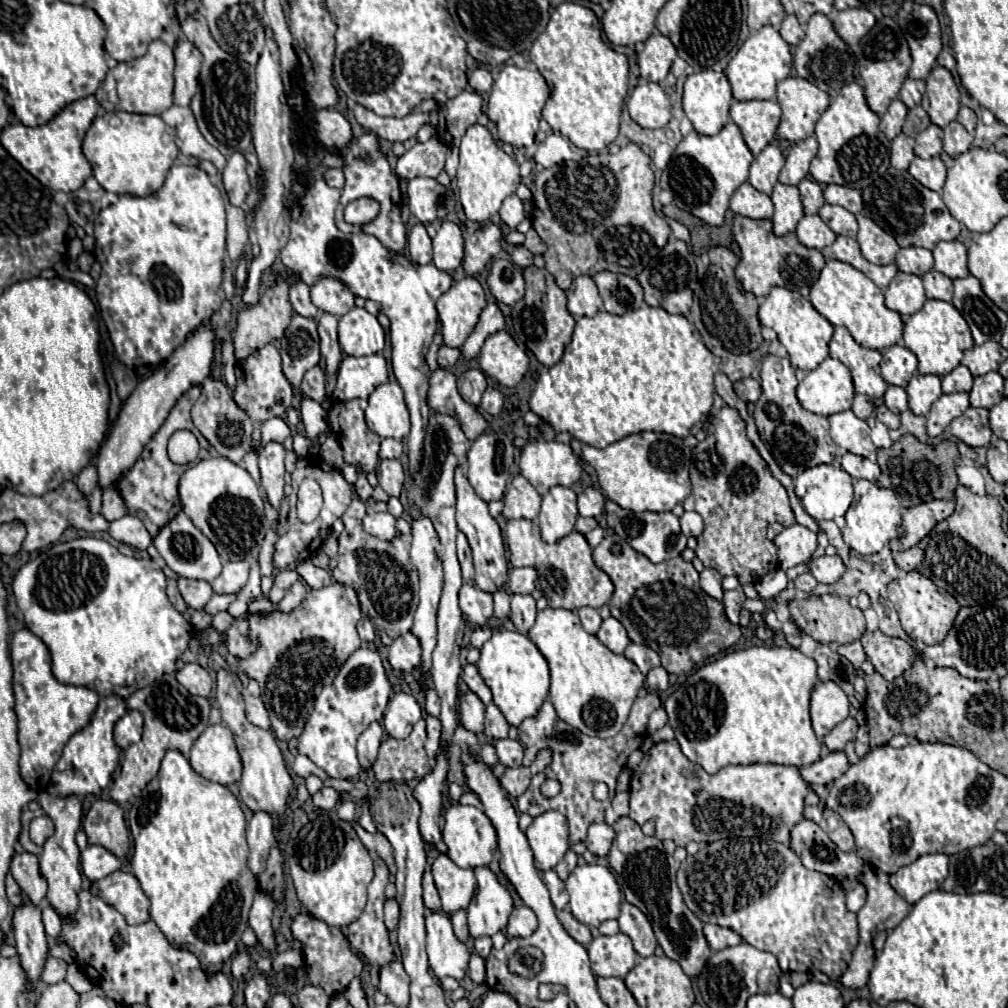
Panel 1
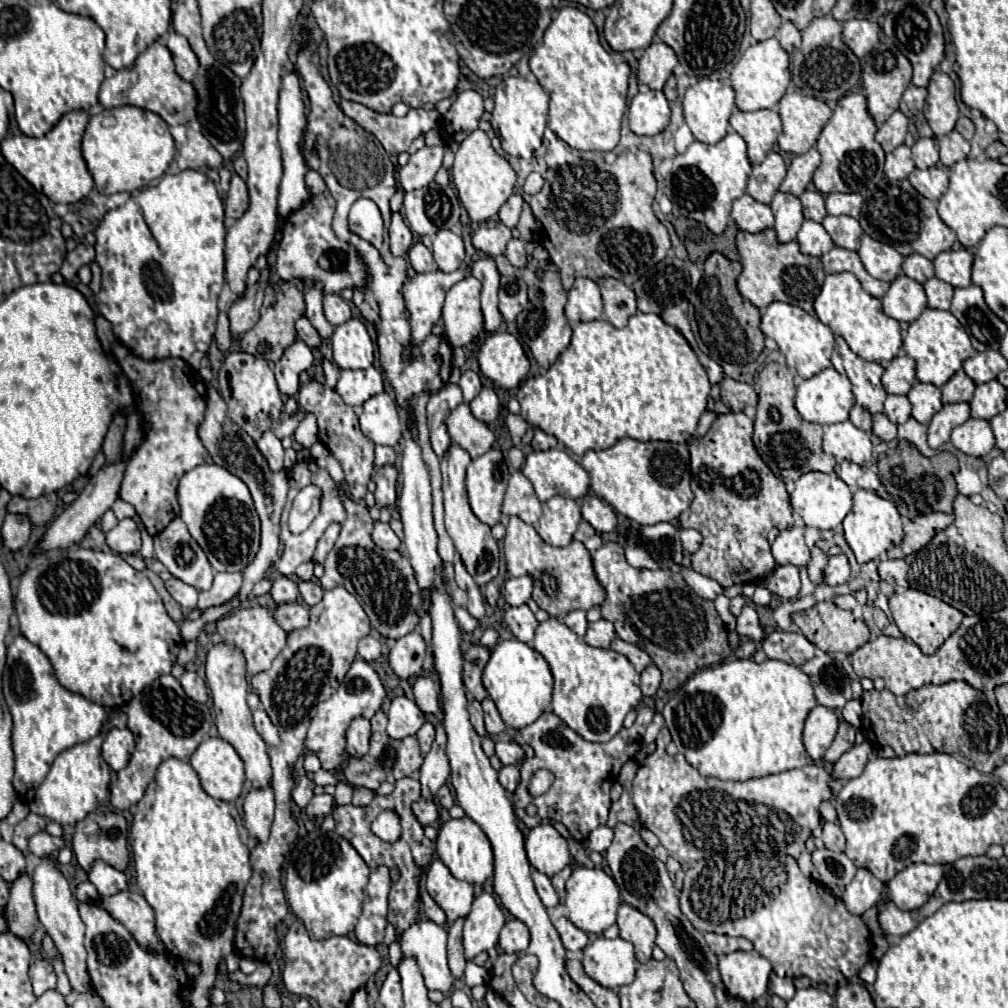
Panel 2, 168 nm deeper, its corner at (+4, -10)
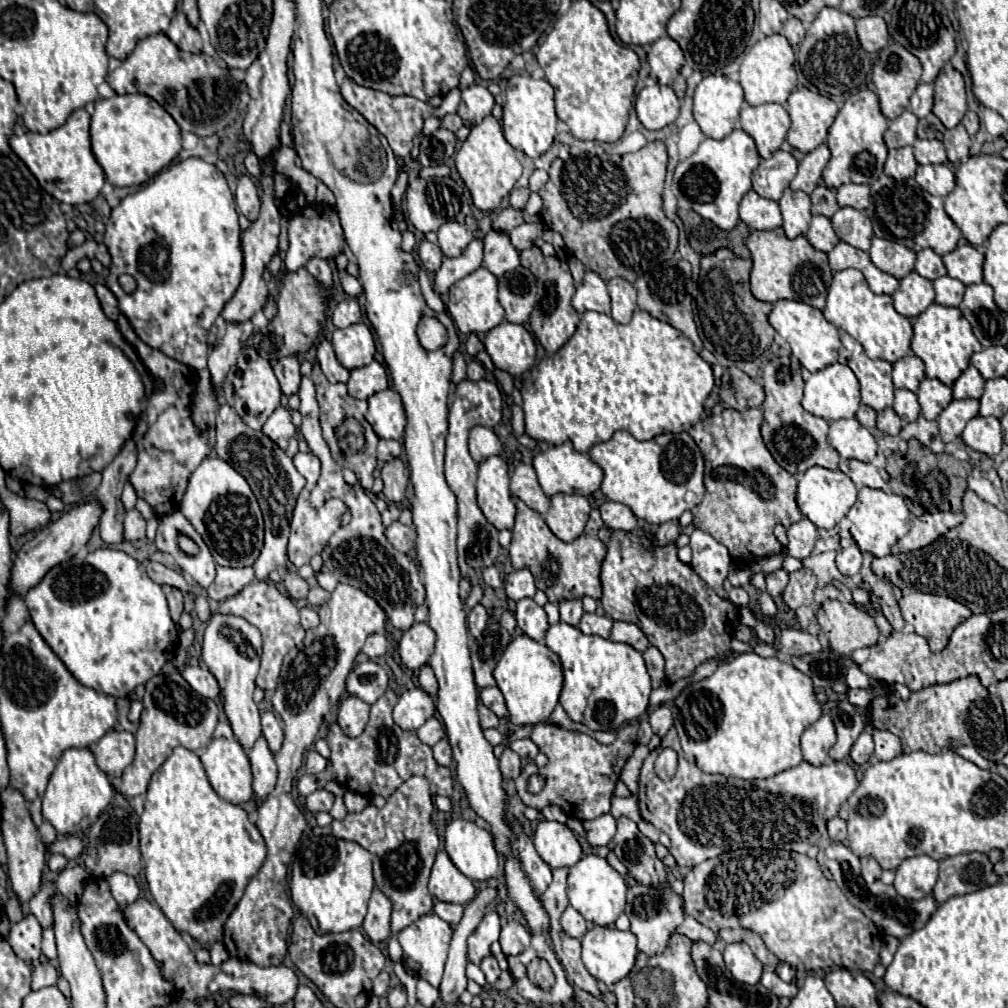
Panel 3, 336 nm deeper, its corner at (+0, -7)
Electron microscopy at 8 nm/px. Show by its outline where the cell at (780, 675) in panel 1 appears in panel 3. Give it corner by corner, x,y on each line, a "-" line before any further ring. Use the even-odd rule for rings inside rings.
754,652
738,654
718,664
716,672
700,682
688,684
672,702
674,728
678,730
682,750
700,770
708,774
724,774
730,778
770,778
778,772
798,766
802,758
800,736
808,724
818,720
822,708
816,700
812,680
796,670
792,662
778,658
760,658

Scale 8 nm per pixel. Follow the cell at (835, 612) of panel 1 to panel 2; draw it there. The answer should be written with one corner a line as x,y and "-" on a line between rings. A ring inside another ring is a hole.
818,603
808,611
796,613
796,617
792,617
794,623
800,627
800,631
804,633
804,637
808,637
808,641
812,641
818,649
826,651
826,653
854,653
858,647
862,647
864,643
868,643
870,639
870,631
866,627
866,623
862,619
856,619
852,615
852,611
844,611
840,607
836,607
834,603

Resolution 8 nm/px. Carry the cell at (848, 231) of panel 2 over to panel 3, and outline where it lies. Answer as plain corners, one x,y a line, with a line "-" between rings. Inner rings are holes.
840,208
832,218
832,226
836,230
836,236
860,250
870,248
870,238
872,238
872,222
864,216
864,212
856,208

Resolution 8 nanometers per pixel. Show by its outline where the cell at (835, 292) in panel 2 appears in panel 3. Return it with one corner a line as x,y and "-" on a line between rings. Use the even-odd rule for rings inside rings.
848,268
842,272
834,272
834,278
832,278
832,284
828,290
828,298
826,298
824,318
830,324
834,324
836,328
848,332
854,340
858,340
868,358
882,358
888,362
896,362
912,353
910,348
912,324
910,324
910,320
894,310
890,296
874,294
868,288
860,270

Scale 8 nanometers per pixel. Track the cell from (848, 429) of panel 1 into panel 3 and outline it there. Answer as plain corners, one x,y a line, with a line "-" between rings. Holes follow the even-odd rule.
856,418
836,420
828,422
828,425
828,442
838,450
840,458
856,458
862,462
874,460
878,448
876,440

